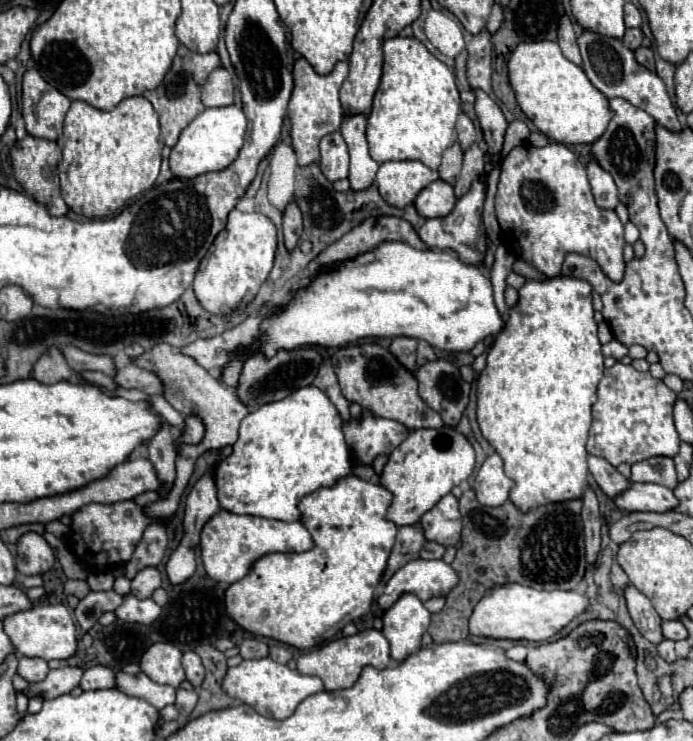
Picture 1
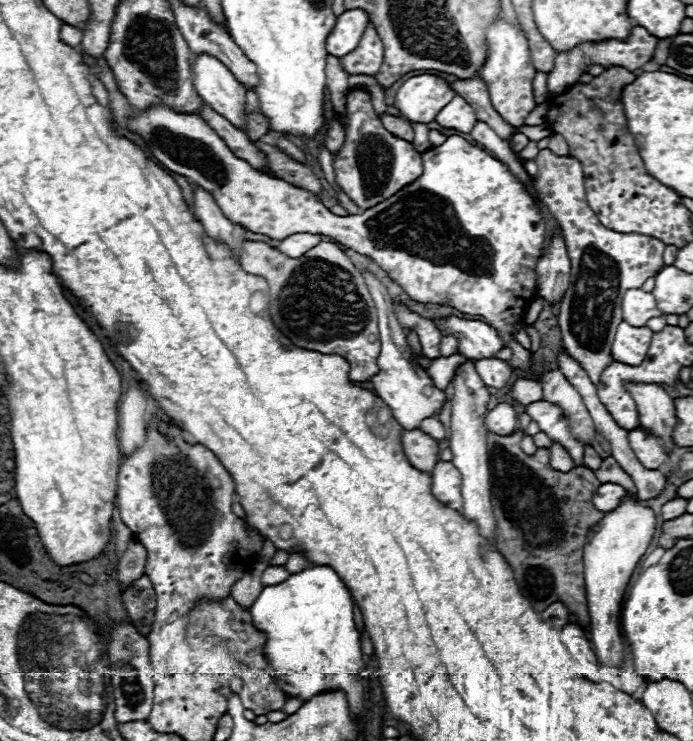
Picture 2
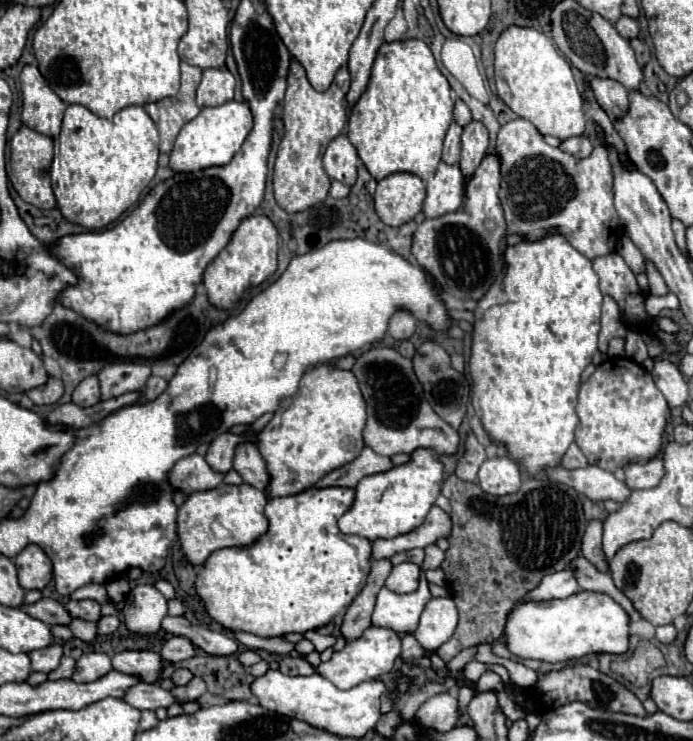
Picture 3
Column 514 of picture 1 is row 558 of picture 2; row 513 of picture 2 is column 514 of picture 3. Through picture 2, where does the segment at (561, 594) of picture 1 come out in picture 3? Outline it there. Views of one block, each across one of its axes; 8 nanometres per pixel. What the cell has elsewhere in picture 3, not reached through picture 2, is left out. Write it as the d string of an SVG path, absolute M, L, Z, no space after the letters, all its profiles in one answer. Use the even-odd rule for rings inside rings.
M578 592L564 600L548 600L548 602L526 602L522 606L514 606L508 614L504 628L504 642L508 650L520 658L544 660L544 662L566 662L578 660L586 654L624 654L630 648L630 616L628 612L612 600L608 594L600 592Z

